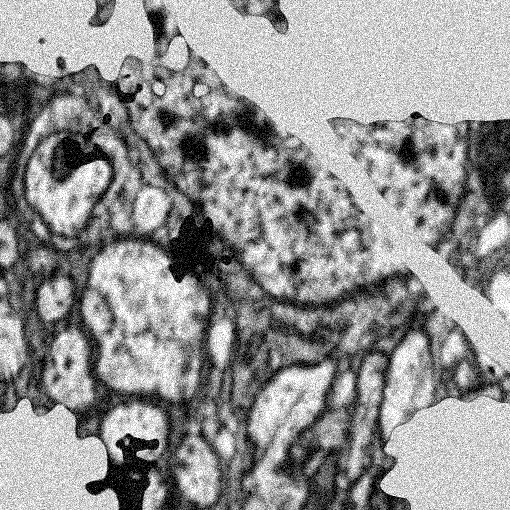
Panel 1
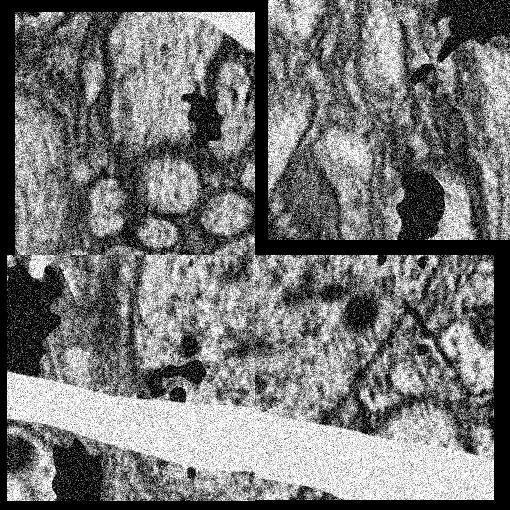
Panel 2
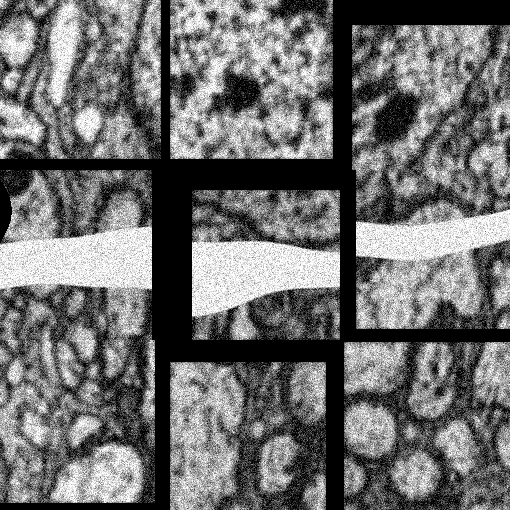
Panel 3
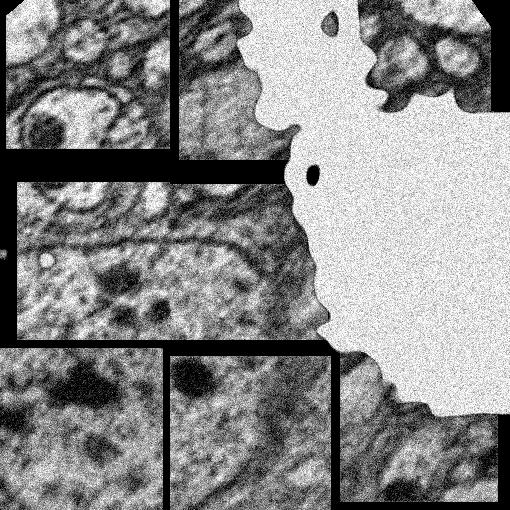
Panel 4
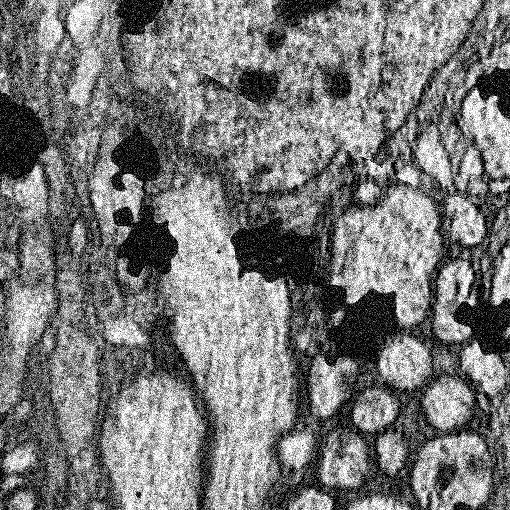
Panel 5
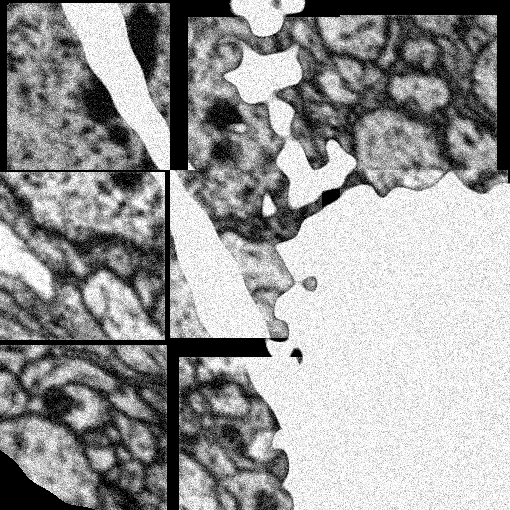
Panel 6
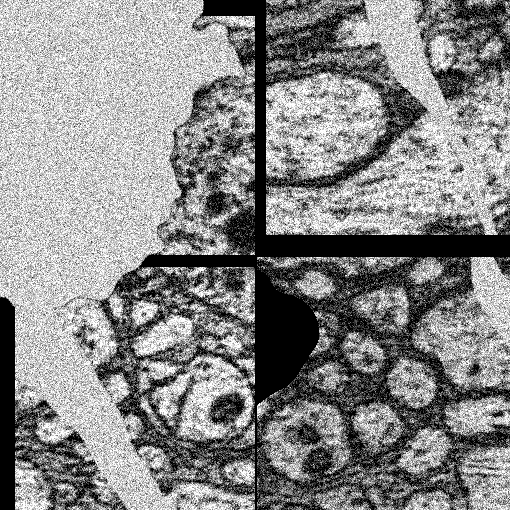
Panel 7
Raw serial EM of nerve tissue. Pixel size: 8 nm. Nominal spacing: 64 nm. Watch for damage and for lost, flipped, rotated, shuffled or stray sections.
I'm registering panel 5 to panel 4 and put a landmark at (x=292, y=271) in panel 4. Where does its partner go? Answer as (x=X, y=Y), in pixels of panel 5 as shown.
(x=236, y=221)

